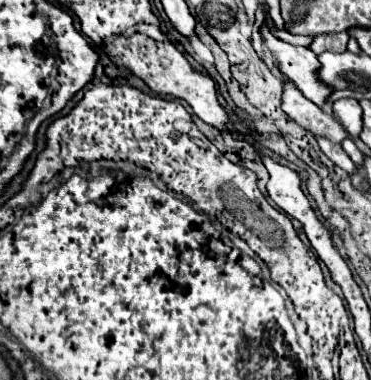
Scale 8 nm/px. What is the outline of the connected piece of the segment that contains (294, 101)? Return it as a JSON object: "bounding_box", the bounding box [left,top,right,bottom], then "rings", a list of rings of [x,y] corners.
{"bounding_box":[273,63,351,143],"rings":[[[275,63],[273,73],[277,73],[283,79],[283,97],[281,97],[281,107],[283,111],[295,119],[299,125],[303,125],[307,131],[311,131],[315,137],[325,137],[335,143],[341,143],[341,139],[351,139],[351,135],[343,129],[343,125],[335,119],[323,113],[315,103],[305,99],[297,85],[289,79],[285,79],[279,73],[279,67]]]}

